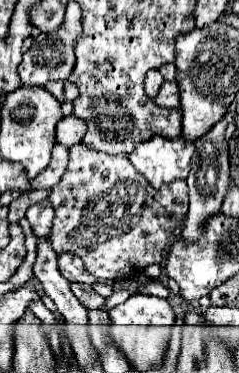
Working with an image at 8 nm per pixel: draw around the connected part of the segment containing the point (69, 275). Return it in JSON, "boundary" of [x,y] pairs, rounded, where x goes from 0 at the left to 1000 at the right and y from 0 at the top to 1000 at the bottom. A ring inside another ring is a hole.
{"boundary":[[[247,686],[247,724],[255,735],[289,751],[289,756],[364,756],[364,761],[389,761],[389,740],[356,724],[356,708],[339,702],[339,692],[322,686],[297,686],[280,697],[255,702],[255,686]]]}

